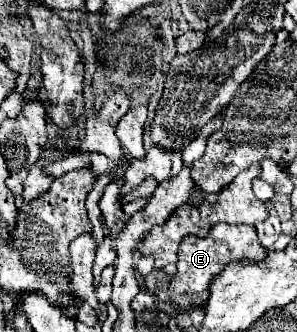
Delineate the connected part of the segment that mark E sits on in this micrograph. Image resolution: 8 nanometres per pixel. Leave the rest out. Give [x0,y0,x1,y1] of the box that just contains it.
[146,224,268,312]

